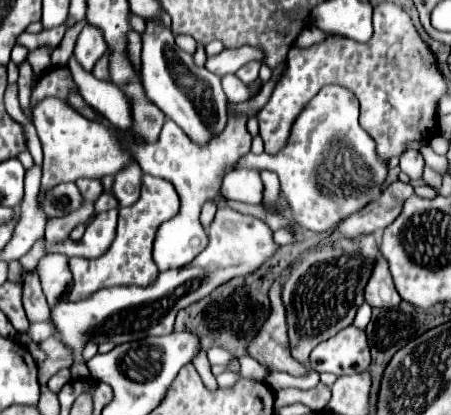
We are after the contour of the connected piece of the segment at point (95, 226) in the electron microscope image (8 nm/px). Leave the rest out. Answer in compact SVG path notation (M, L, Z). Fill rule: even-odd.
M118 208L99 213L89 223L81 241L71 241L71 239L65 239L59 243L45 241L45 253L61 253L67 257L95 259L109 249L109 245L111 245L116 234L117 221Z

